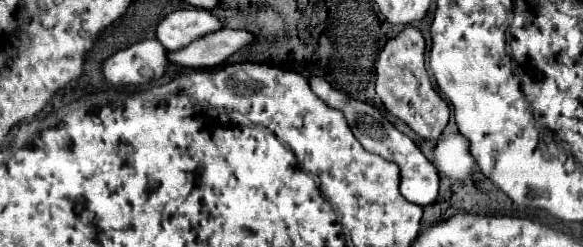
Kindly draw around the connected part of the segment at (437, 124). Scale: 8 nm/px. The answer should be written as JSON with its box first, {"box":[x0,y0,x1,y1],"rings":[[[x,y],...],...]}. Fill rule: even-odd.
{"box":[376,27,450,139],"rings":[[[406,27],[402,33],[390,39],[376,61],[376,95],[394,117],[402,119],[420,137],[436,139],[448,123],[450,107],[430,81],[424,65],[424,51],[426,43],[416,27]]]}

